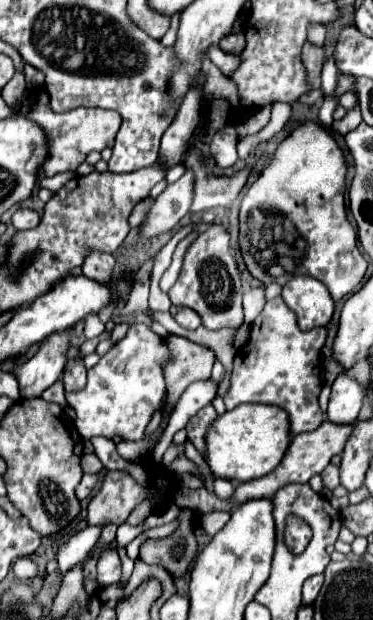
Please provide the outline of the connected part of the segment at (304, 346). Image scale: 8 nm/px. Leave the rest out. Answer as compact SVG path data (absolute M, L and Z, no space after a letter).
M283 298L265 304L263 312L251 324L251 336L235 356L231 386L223 396L227 410L245 402L265 402L281 406L291 418L291 432L301 434L315 430L323 422L317 398L323 388L321 380L321 348L325 346L326 328L301 332L295 314L285 306Z

